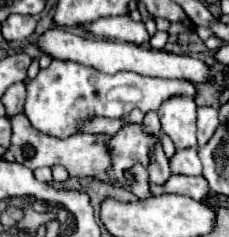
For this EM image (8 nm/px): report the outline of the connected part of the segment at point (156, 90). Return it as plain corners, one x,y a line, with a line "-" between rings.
52,59
48,69
40,69
34,79
26,79
24,115
30,119
32,127
36,127
40,133
66,139
68,135
80,133
82,123
92,117
120,119
120,117
128,117
132,109
140,109
144,113
158,111
160,103
174,95
194,97
196,89
186,79
142,77
132,71
106,75
76,61

